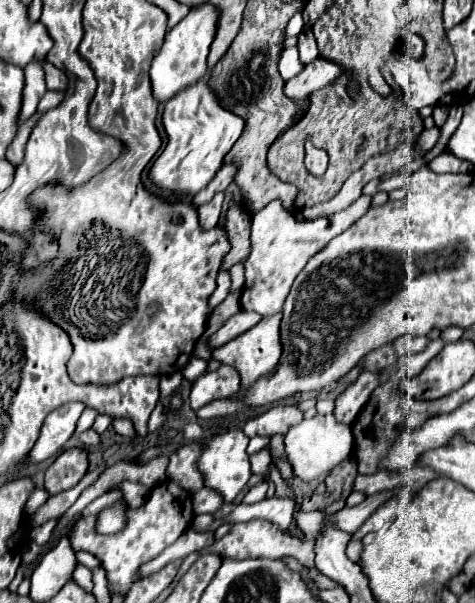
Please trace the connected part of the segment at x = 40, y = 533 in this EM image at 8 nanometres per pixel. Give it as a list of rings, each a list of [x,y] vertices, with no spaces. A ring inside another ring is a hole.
[[[56,518],[54,520],[48,520],[46,524],[42,524],[42,526],[36,526],[36,528],[32,528],[32,540],[36,542],[36,544],[46,544],[48,540],[50,540],[50,536],[52,536],[52,530],[54,530],[54,526],[56,526]]]

